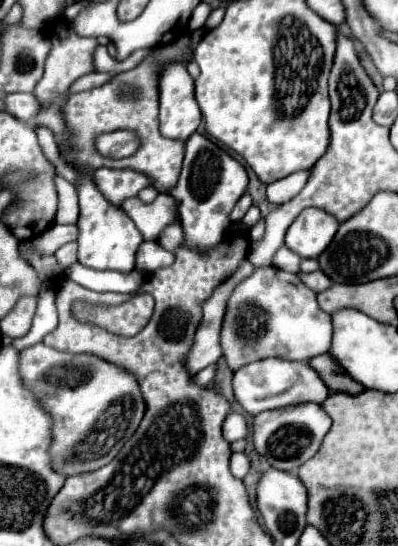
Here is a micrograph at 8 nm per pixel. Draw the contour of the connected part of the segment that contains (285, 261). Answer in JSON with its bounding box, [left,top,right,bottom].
[274,246,300,272]

